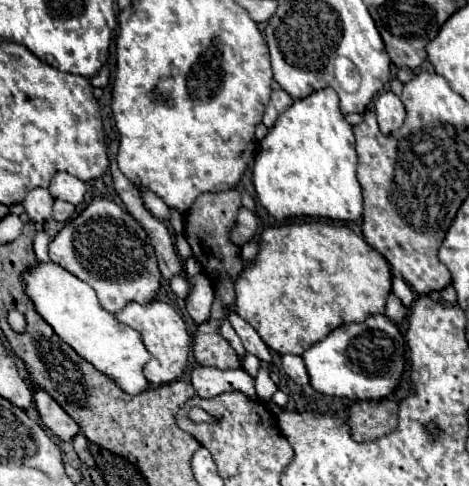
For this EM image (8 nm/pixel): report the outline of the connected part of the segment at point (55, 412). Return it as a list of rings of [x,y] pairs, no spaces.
[[[46,390],[34,392],[34,402],[36,402],[36,410],[38,410],[42,422],[60,440],[72,440],[80,432],[80,426],[60,408],[60,404]]]

